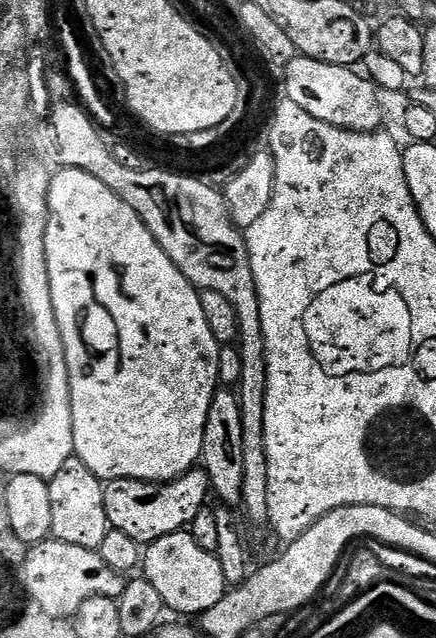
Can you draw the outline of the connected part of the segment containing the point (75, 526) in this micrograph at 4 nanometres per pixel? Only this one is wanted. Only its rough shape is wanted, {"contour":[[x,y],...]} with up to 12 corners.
{"contour":[[77,457],[49,480],[50,538],[96,550],[104,480]]}

